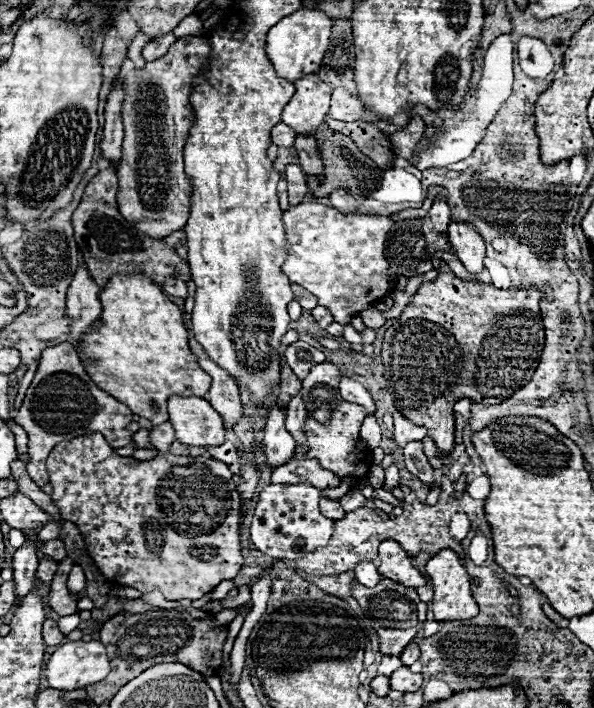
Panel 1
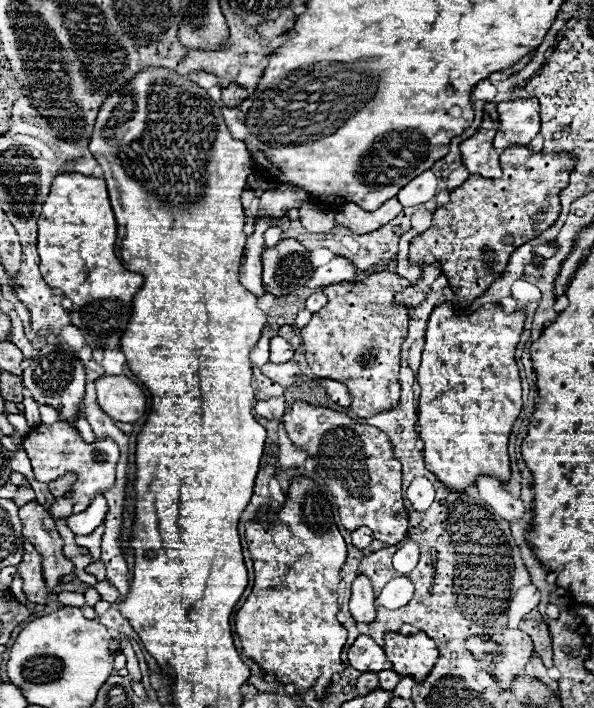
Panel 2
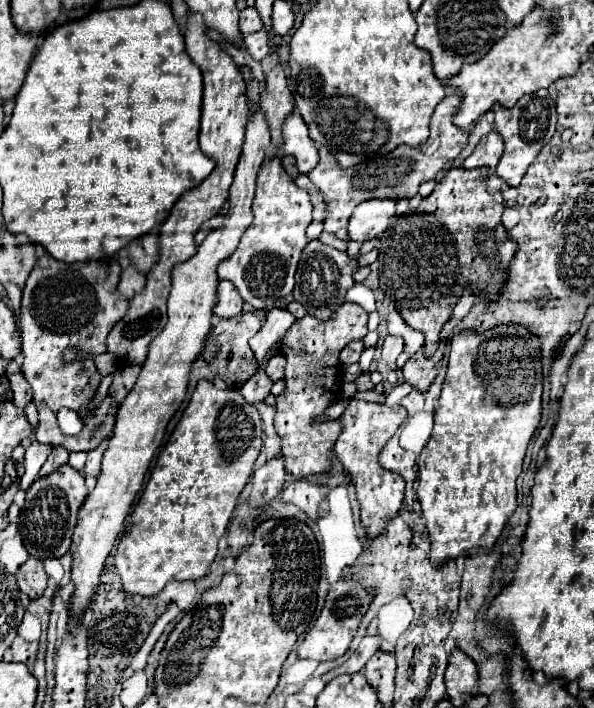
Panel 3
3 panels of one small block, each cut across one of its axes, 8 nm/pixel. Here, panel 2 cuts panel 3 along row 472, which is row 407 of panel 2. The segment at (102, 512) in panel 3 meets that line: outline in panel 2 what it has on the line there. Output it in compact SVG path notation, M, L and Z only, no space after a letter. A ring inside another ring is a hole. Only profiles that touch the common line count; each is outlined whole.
M102 376L96 382L100 408L118 422L136 422L146 410L146 396L126 376Z

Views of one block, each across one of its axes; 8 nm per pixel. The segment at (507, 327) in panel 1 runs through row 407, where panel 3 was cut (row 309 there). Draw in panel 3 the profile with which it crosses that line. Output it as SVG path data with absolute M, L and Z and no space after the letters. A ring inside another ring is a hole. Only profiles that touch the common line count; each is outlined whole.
M450 168L417 210L392 218L392 224L378 242L380 288L404 322L424 334L426 356L437 350L442 326L450 320L450 312L466 288L486 300L502 296L508 266L516 256L518 244L508 236L500 220L505 208L503 197L499 192L493 197L489 195L486 178L486 168ZM478 236L488 236L490 248L468 248L470 243L478 242Z

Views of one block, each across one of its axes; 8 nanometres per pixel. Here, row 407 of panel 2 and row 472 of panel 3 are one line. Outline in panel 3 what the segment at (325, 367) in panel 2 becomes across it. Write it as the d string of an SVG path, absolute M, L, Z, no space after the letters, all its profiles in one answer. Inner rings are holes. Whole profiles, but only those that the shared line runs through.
M352 400L344 416L340 416L342 434L336 440L334 454L352 476L352 484L356 486L356 496L360 504L362 528L366 530L370 542L384 532L384 528L400 514L400 508L404 504L404 478L396 472L382 468L378 458L384 444L398 432L398 428L406 420L408 412L402 406L390 408L386 404L358 402L358 400Z

